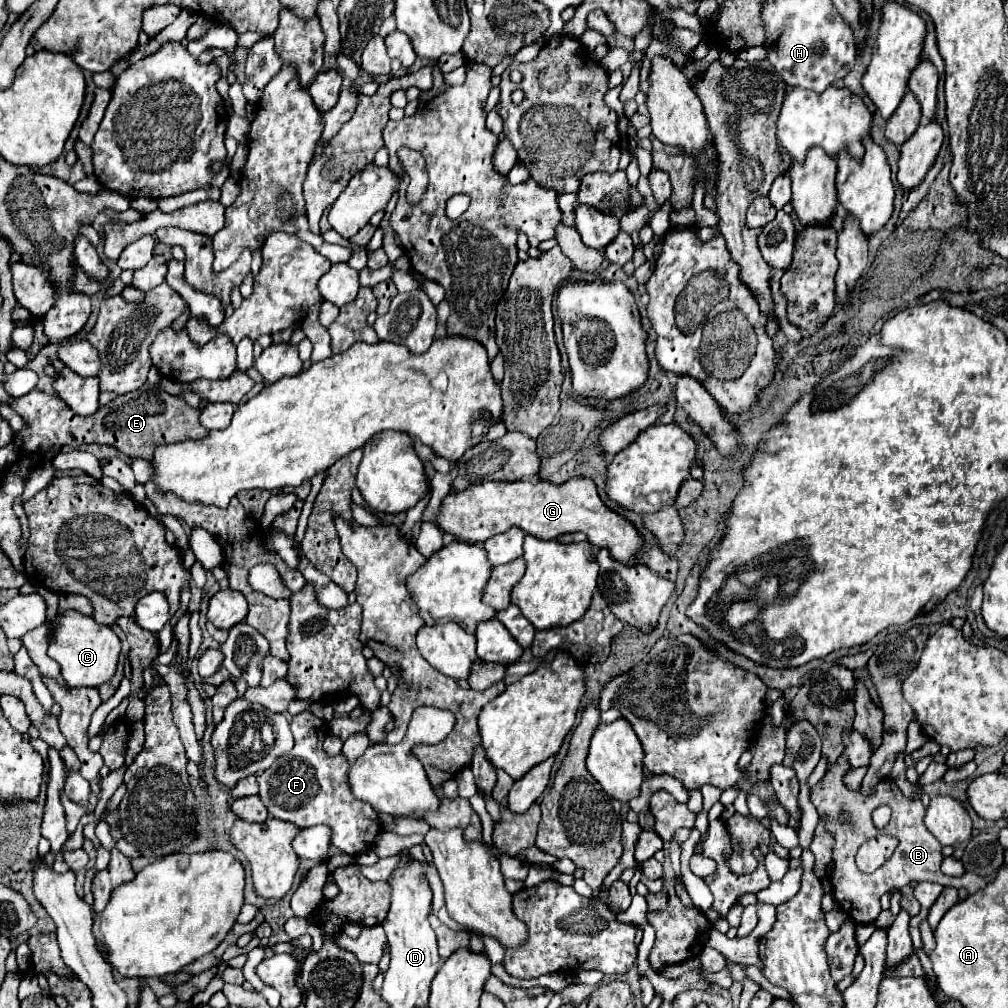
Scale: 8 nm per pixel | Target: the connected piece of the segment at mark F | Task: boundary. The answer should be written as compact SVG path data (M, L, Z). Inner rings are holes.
M305 711L293 717L291 731L295 737L295 747L289 755L279 757L267 771L257 775L259 797L267 811L275 819L291 821L297 827L315 827L319 823L329 825L333 831L333 845L347 855L359 855L369 849L375 837L381 833L379 815L373 807L359 801L351 793L349 785L349 765L343 755L325 755L321 743L327 735L327 725L323 719Z

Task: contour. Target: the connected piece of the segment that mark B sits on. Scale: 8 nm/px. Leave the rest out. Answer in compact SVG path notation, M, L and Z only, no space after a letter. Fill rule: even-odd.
M837 759L837 765L831 767L827 771L827 775L823 777L823 781L811 789L811 803L817 807L819 815L829 817L827 827L829 827L829 833L833 833L833 837L835 837L833 871L829 875L829 879L833 883L833 897L835 897L837 905L853 921L873 923L881 911L881 905L879 905L881 895L893 887L897 887L897 889L909 887L913 881L931 881L931 883L939 883L943 887L967 889L969 895L989 883L989 879L985 879L985 877L981 879L981 875L975 875L975 873L968 871L960 877L943 875L939 869L941 859L943 859L941 857L941 843L929 833L929 829L923 823L925 809L923 809L921 801L911 801L911 799L903 797L903 793L897 789L897 785L891 779L885 779L883 783L879 783L875 793L867 795L867 797L859 795L859 791L849 791L843 785L843 775L847 769L849 769L847 763ZM879 805L889 805L893 811L889 825L881 831L875 829L875 825L871 821L871 813ZM877 833L885 833L885 835L895 837L899 841L899 845L897 845L893 857L887 859L875 873L861 873L859 867L855 865L855 853L867 841L867 837L875 837Z

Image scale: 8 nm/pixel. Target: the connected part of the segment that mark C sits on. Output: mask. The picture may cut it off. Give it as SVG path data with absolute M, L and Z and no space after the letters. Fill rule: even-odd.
M65 611L53 625L53 639L47 653L61 665L69 687L99 687L109 683L117 671L121 641L109 625L99 625L93 617L77 615L77 611Z

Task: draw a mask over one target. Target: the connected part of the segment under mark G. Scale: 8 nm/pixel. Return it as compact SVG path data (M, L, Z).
M573 477L561 485L541 479L471 485L463 491L449 493L443 499L441 513L435 521L445 533L455 535L457 541L465 543L483 543L513 525L521 527L527 535L533 535L537 539L555 539L563 533L581 531L587 535L589 543L595 549L607 549L615 561L619 559L619 563L625 565L637 563L637 555L645 543L635 525L623 515L609 509L601 501L597 485L585 477Z

